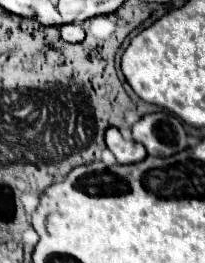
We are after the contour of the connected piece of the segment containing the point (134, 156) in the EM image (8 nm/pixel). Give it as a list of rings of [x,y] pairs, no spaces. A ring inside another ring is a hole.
[[[110,127],[108,131],[106,131],[106,145],[108,145],[108,149],[114,153],[114,157],[116,157],[116,161],[118,163],[138,163],[138,161],[142,161],[144,157],[146,157],[146,149],[144,149],[144,145],[140,145],[140,143],[136,143],[136,141],[132,141],[132,139],[124,139],[122,137],[122,133],[116,129],[116,127]]]

